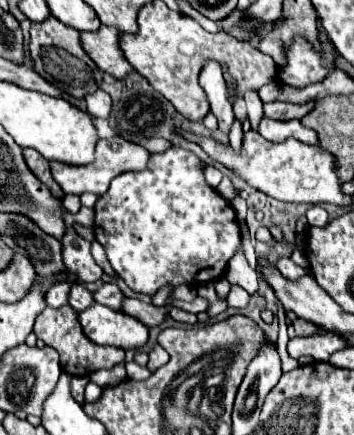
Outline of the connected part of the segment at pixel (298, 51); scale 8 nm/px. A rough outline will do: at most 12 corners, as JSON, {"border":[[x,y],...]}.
{"border":[[325,33],[321,47],[295,37],[277,77],[291,87],[323,81],[337,51]]}

